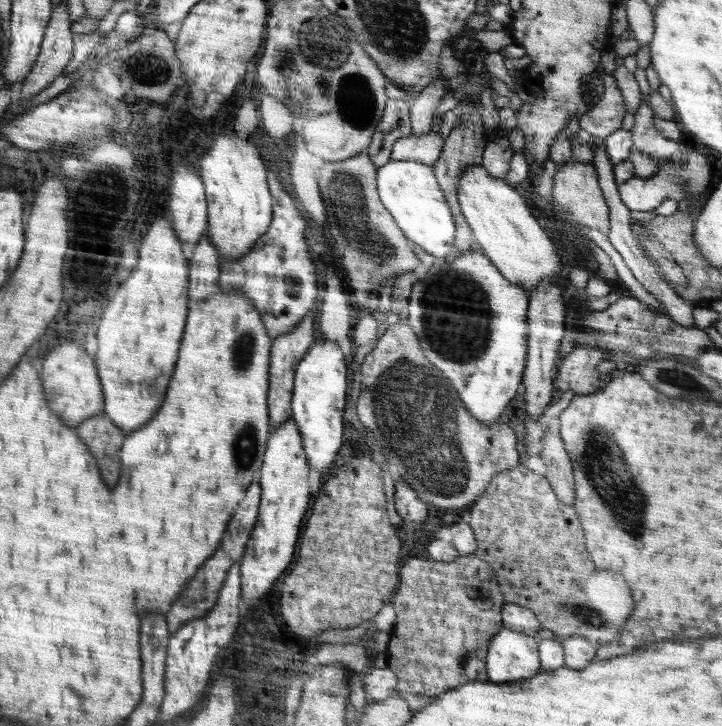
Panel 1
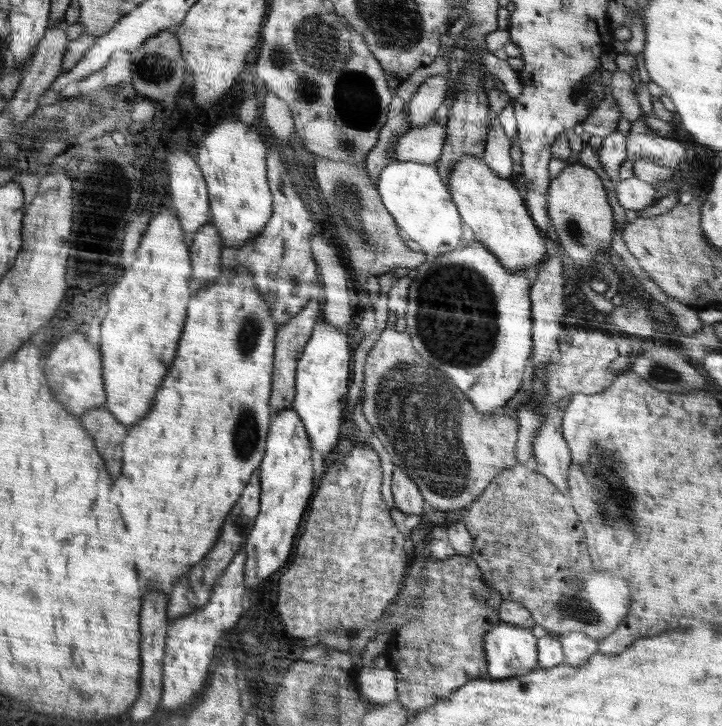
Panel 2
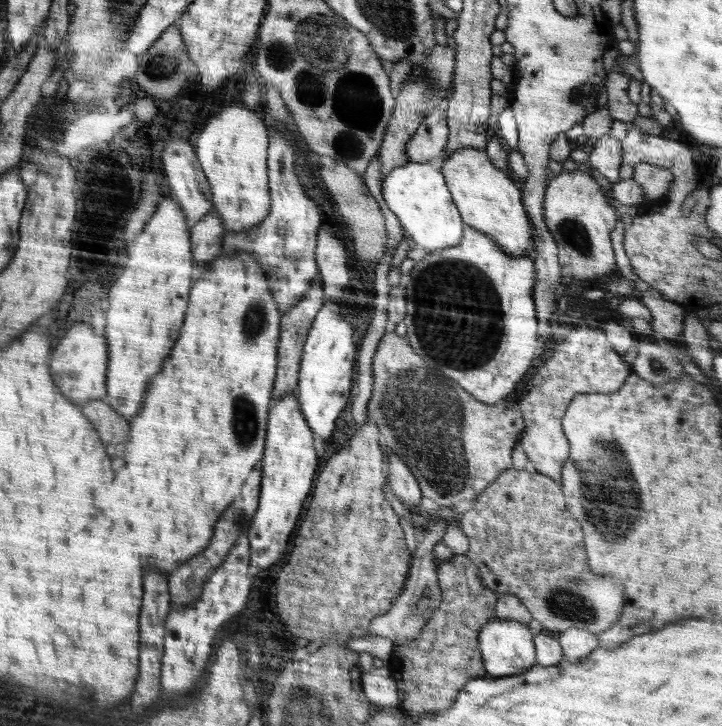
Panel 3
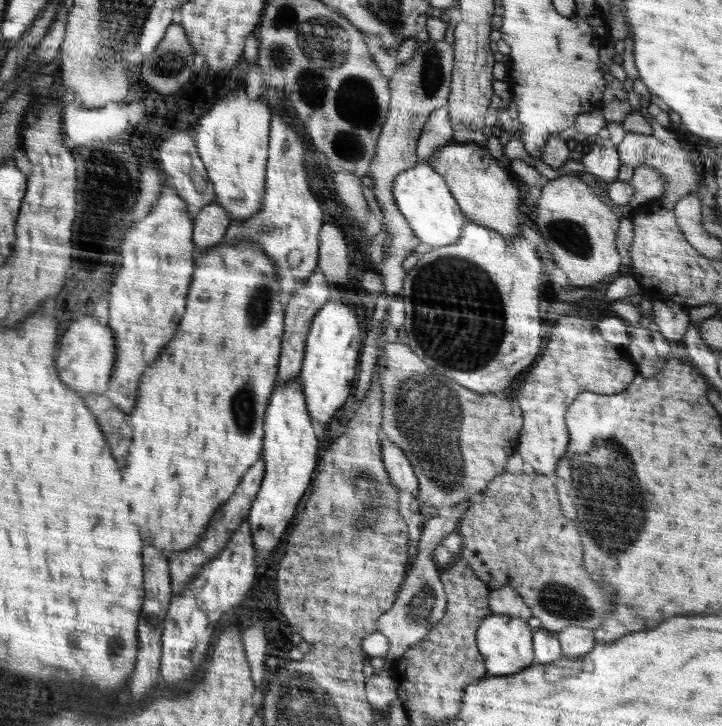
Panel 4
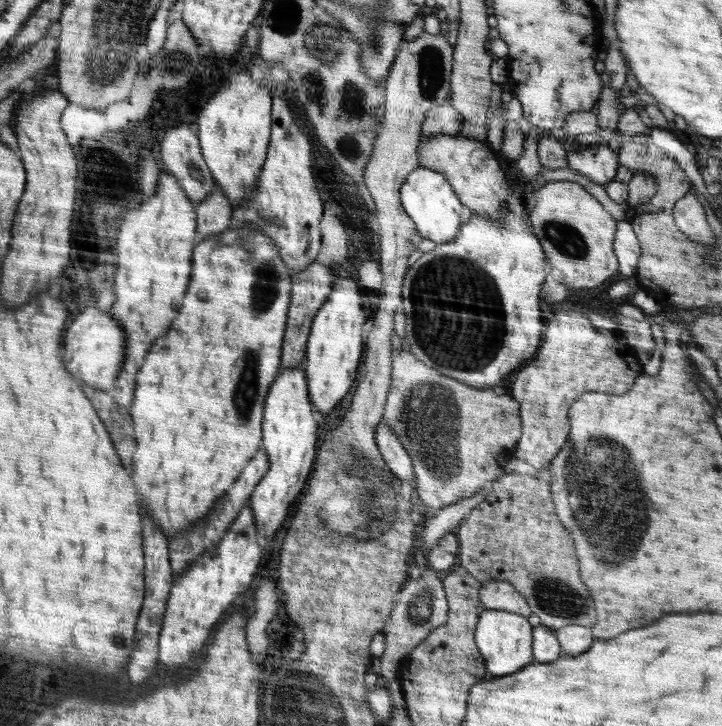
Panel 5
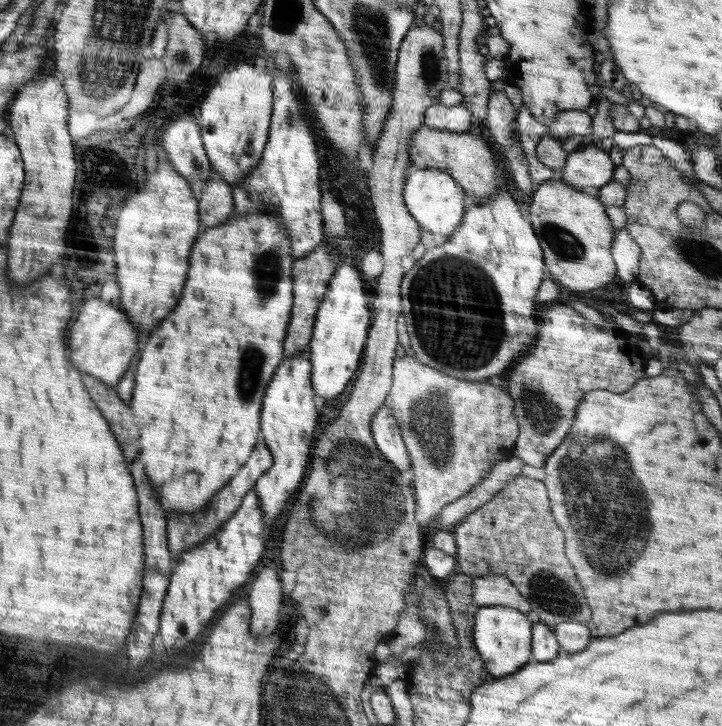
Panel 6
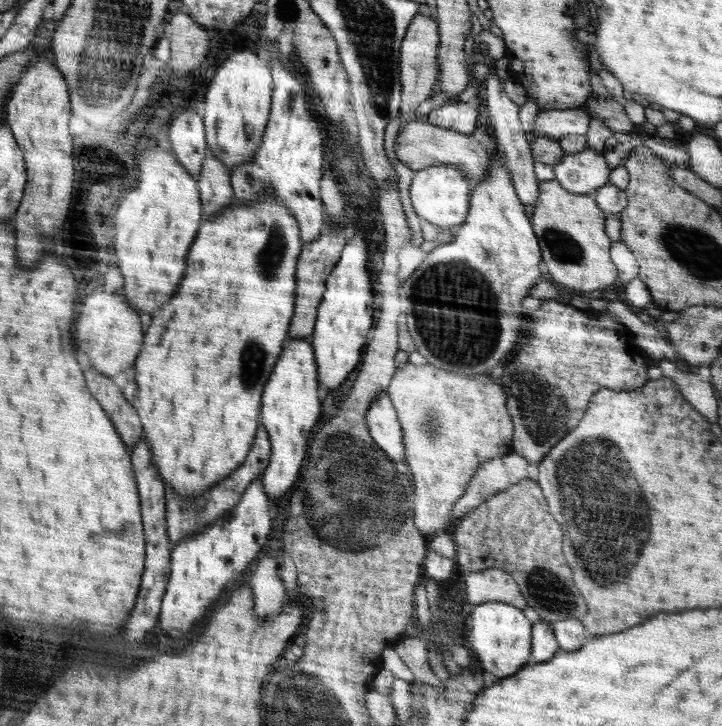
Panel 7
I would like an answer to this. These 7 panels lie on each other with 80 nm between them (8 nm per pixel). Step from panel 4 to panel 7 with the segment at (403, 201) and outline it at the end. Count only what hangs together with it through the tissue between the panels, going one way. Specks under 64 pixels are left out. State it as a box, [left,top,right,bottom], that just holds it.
[410,165,470,232]

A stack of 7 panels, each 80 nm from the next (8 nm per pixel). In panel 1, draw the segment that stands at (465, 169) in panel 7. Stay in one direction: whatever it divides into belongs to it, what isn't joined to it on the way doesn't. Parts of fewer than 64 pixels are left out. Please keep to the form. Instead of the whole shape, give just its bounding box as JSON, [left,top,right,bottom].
[456,164,560,290]

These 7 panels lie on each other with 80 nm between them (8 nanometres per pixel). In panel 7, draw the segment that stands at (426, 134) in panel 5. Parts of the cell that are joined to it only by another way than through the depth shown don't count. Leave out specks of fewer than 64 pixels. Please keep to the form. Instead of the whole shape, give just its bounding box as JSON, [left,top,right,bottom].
[426,100,478,134]

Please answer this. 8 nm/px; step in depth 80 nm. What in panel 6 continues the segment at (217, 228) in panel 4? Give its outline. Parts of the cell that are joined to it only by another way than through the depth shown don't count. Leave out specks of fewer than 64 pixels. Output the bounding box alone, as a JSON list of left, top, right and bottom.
[201,168,236,229]

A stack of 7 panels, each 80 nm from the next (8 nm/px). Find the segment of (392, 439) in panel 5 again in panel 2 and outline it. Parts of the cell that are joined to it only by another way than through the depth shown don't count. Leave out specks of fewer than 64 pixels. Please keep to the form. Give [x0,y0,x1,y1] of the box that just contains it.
[391,466,424,514]

